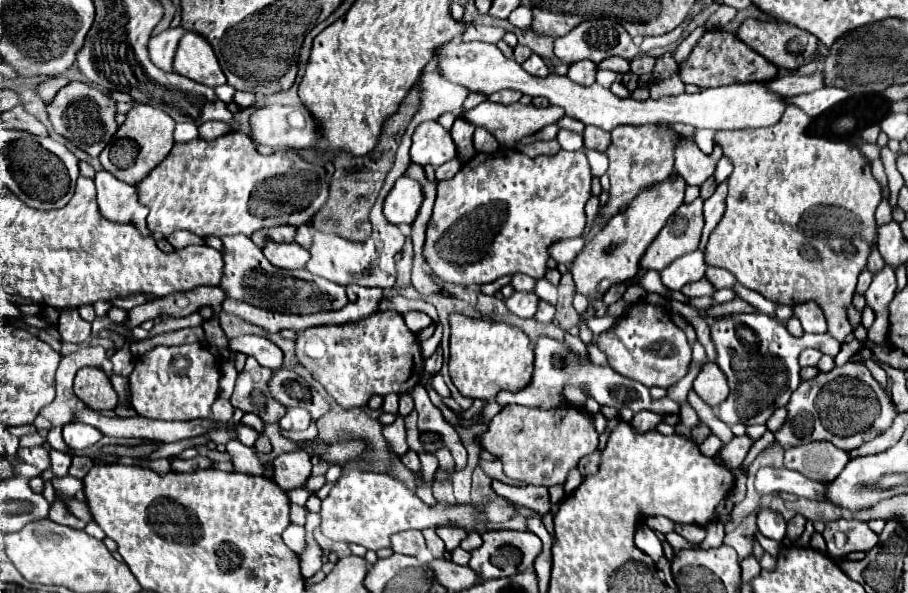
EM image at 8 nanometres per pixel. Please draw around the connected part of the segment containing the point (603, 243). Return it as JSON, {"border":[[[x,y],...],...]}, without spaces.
{"border":[[[682,177],[666,179],[666,183],[660,183],[658,187],[646,189],[634,199],[624,213],[614,215],[608,225],[586,243],[586,247],[576,255],[576,259],[570,263],[570,273],[574,279],[574,291],[582,293],[590,299],[590,305],[596,309],[596,315],[606,315],[606,305],[602,301],[604,293],[614,285],[622,283],[638,273],[638,259],[642,257],[642,251],[652,243],[654,235],[664,227],[670,215],[682,205],[684,199],[684,187],[686,183]]]}

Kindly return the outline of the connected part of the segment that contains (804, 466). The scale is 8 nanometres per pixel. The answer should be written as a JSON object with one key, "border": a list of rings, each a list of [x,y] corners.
{"border":[[[816,441],[786,449],[784,467],[802,475],[810,475],[814,481],[834,481],[848,463],[848,453],[832,443]]]}

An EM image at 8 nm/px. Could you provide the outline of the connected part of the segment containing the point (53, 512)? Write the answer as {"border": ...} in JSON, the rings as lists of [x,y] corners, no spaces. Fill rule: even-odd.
{"border":[[[58,499],[54,501],[54,505],[52,505],[48,517],[50,517],[52,521],[56,521],[56,523],[60,523],[60,525],[68,525],[68,527],[72,527],[72,529],[83,530],[86,526],[85,522],[81,522],[81,520],[76,519],[74,515],[70,515]]]}

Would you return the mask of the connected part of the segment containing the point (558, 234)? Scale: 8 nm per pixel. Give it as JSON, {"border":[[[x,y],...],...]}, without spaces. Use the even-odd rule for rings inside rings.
{"border":[[[500,149],[498,153],[476,153],[454,179],[438,181],[436,205],[426,229],[424,257],[432,273],[452,285],[476,287],[492,283],[504,275],[524,273],[534,279],[546,275],[550,245],[562,239],[580,237],[586,225],[584,205],[590,199],[590,165],[582,151],[558,151],[552,157],[530,159],[516,149]]]}

